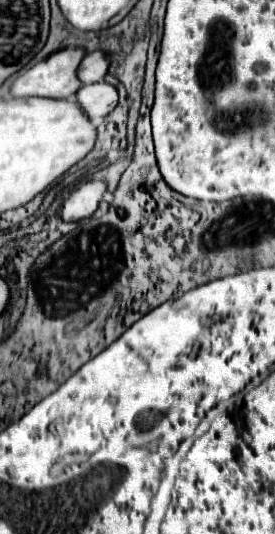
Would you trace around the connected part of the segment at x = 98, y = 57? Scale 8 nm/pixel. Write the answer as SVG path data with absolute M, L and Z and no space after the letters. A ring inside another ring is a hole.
M91 52L87 54L77 70L77 76L81 80L81 84L93 84L93 82L101 82L107 74L107 58L103 56L103 52Z

